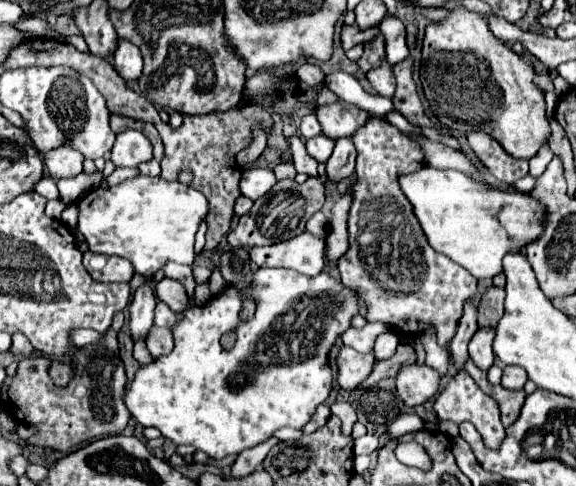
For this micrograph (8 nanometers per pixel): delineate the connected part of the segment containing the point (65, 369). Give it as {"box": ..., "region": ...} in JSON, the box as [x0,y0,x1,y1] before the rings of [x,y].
{"box":[50,360,72,386],"region":[[[54,360],[54,366],[50,368],[50,376],[54,378],[54,382],[58,382],[58,386],[68,384],[70,382],[70,374],[72,374],[72,370],[70,370],[70,364],[68,362]]]}

